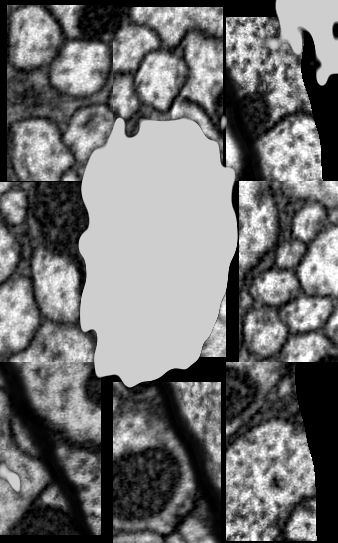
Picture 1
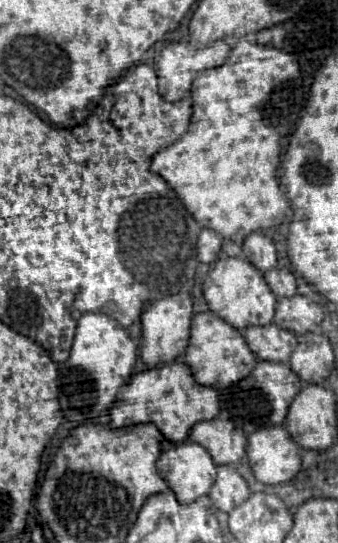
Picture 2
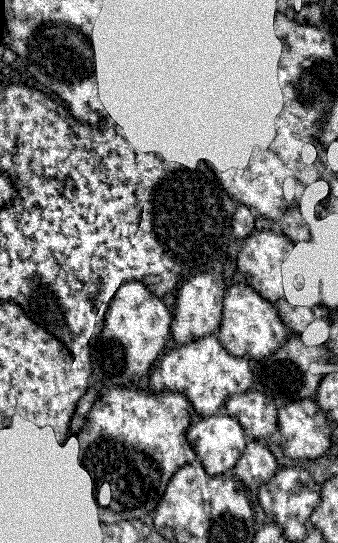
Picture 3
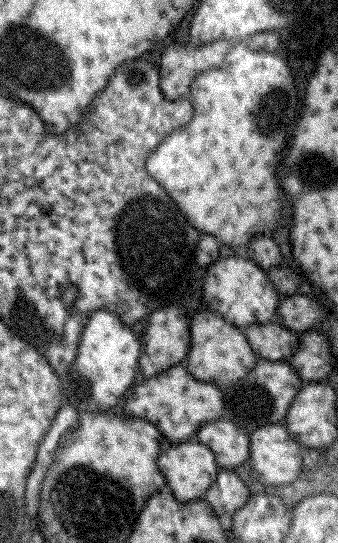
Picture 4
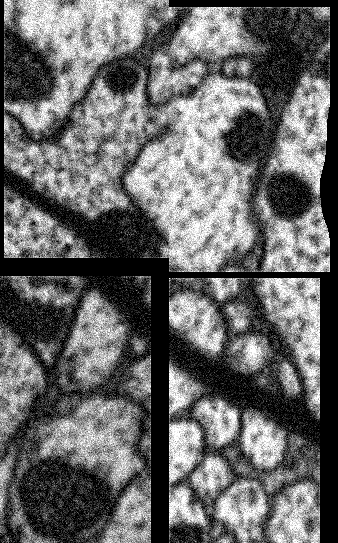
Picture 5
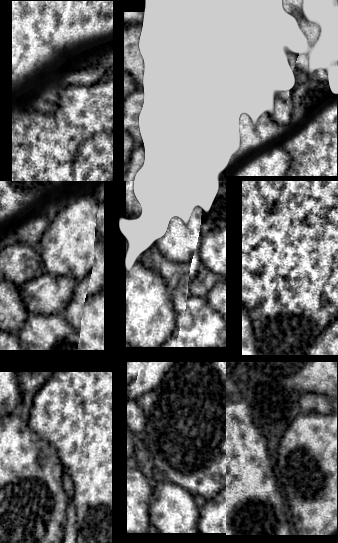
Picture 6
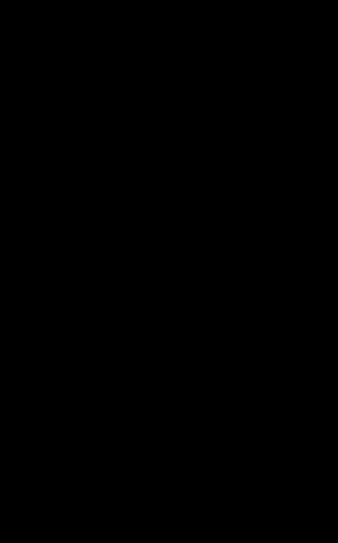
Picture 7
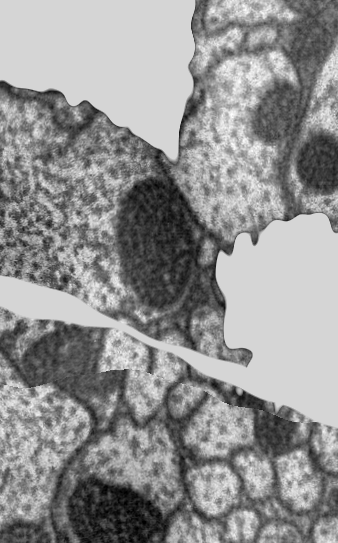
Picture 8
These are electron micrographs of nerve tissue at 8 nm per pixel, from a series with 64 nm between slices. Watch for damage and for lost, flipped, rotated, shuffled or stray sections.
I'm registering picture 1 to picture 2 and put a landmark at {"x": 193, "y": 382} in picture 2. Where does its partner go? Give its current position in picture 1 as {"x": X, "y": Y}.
{"x": 31, "y": 346}

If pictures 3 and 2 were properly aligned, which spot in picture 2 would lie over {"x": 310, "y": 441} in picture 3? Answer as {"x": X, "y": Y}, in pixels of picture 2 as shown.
{"x": 281, "y": 466}

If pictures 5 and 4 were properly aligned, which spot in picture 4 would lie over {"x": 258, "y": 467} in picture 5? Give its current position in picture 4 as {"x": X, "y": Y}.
{"x": 273, "y": 483}

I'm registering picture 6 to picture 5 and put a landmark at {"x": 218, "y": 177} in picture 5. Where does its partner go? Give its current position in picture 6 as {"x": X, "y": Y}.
{"x": 331, "y": 515}

